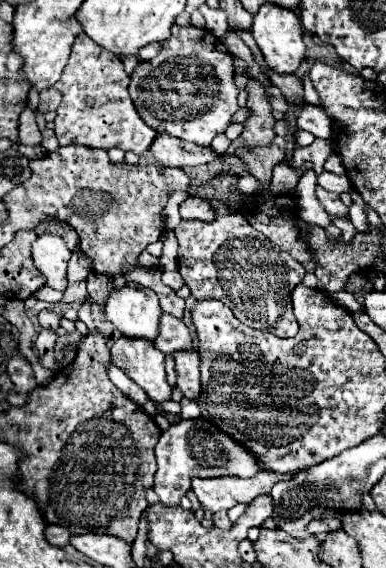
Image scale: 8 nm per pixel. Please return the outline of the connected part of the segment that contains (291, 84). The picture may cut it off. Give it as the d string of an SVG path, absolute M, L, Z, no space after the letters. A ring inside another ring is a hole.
M271 68L269 70L269 78L271 82L281 88L281 92L285 94L285 98L291 102L291 104L299 104L303 102L303 82L295 76L295 74L277 74L273 72Z

